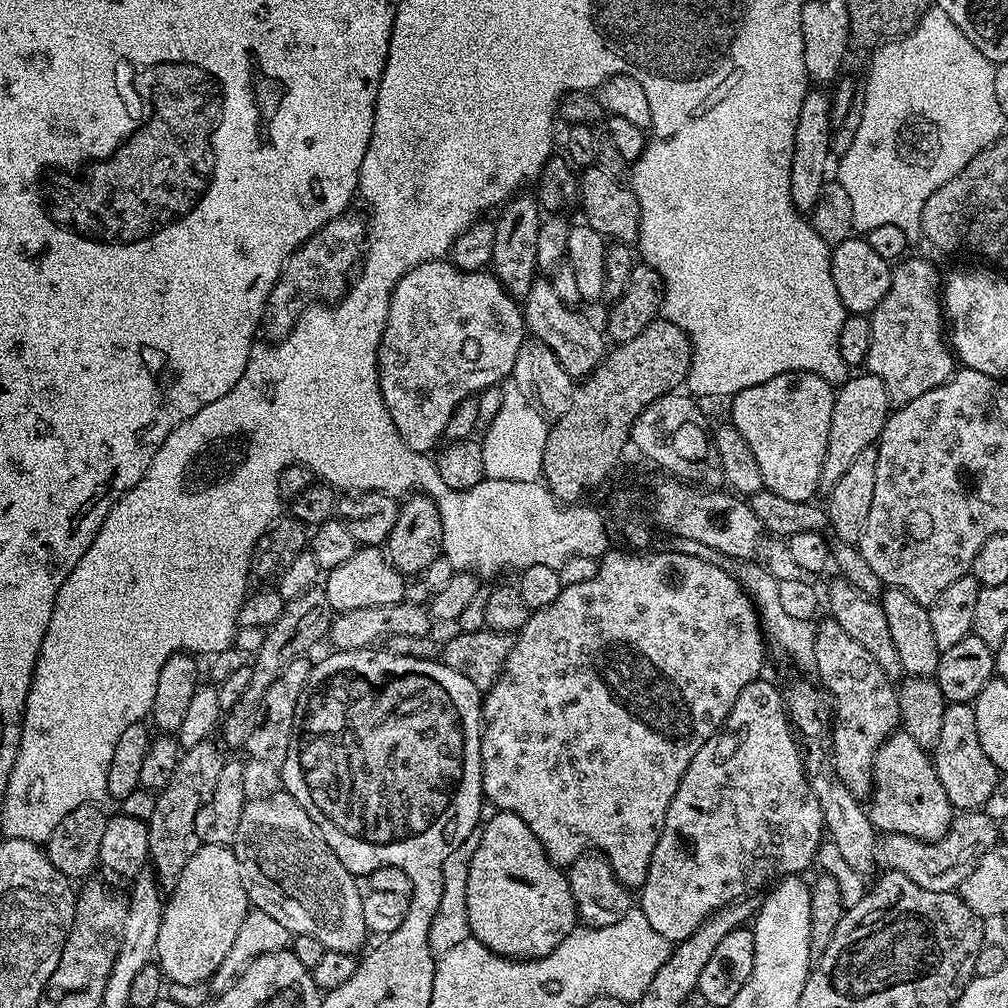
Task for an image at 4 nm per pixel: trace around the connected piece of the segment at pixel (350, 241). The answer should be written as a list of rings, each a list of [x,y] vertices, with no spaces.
[[[352,215],[335,216],[326,222],[326,226],[319,228],[301,248],[290,254],[276,279],[274,290],[268,295],[262,321],[263,335],[265,332],[268,338],[287,336],[288,331],[295,326],[296,319],[311,304],[339,301],[348,291],[350,277],[357,271],[366,247],[365,217]]]

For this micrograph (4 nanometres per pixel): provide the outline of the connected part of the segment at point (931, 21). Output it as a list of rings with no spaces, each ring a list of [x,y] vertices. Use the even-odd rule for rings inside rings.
[[[933,6],[924,13],[924,17],[917,22],[911,32],[881,43],[873,51],[877,52],[873,54],[872,65],[868,68],[868,85],[863,85],[862,88],[865,98],[862,122],[859,123],[858,132],[850,145],[850,150],[838,160],[840,164],[838,183],[843,186],[850,198],[850,206],[854,210],[854,229],[857,233],[867,234],[870,230],[874,230],[874,226],[898,226],[898,230],[902,230],[902,234],[906,234],[910,242],[916,242],[916,239],[919,241],[922,236],[920,231],[922,206],[926,206],[926,198],[930,198],[930,194],[934,194],[938,186],[950,182],[950,178],[954,178],[954,174],[958,174],[958,170],[962,170],[966,162],[974,158],[974,154],[978,154],[986,146],[993,144],[1005,132],[1006,118],[994,99],[994,64],[993,61],[988,61],[984,50],[981,45],[970,42],[970,38],[966,38],[966,34],[962,34],[962,30],[958,30],[958,26],[950,22],[950,14],[946,14],[938,6]]]

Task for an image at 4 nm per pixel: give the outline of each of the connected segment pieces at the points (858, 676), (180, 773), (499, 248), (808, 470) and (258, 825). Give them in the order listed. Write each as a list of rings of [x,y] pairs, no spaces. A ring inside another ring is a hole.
[[[831,618],[825,620],[824,625],[820,624],[815,629],[816,637],[814,638],[812,660],[814,665],[816,664],[817,674],[820,675],[819,683],[827,688],[828,694],[832,698],[834,766],[838,770],[838,778],[842,778],[842,782],[845,784],[846,790],[850,790],[850,794],[868,798],[872,794],[872,767],[876,751],[888,741],[893,732],[897,731],[900,724],[900,707],[896,697],[896,688],[893,681],[889,680],[882,670],[882,666],[878,666],[878,662],[874,662],[874,658],[870,658],[867,650],[862,650],[862,645],[859,642],[854,642],[854,638],[850,638],[850,634],[846,634],[846,630],[842,630],[842,626],[838,626],[835,620]]]
[[[207,739],[198,746],[183,749],[174,778],[159,789],[153,816],[146,821],[148,859],[161,889],[170,890],[175,886],[186,862],[190,862],[190,858],[194,858],[196,851],[202,847],[196,833],[196,820],[202,806],[210,802],[210,794],[214,794],[214,785],[218,783],[218,774],[222,774],[226,759],[225,753],[220,753],[212,743],[211,739]]]
[[[517,194],[499,209],[500,216],[495,219],[494,254],[491,271],[500,285],[513,299],[523,299],[530,286],[537,279],[538,226],[542,219],[540,203],[535,195]]]
[[[787,372],[770,378],[770,382],[736,393],[730,404],[730,423],[736,427],[738,434],[742,434],[742,438],[746,438],[750,450],[754,450],[754,458],[758,458],[758,467],[762,470],[764,488],[793,502],[811,501],[820,488],[822,462],[830,434],[830,414],[834,406],[833,385],[813,372]]]
[[[281,790],[249,799],[238,821],[238,834],[230,847],[240,863],[240,871],[244,873],[244,887],[248,889],[251,907],[266,910],[266,914],[271,914],[280,925],[286,926],[292,936],[310,934],[310,938],[318,938],[327,951],[356,954],[365,947],[364,939],[369,939],[370,933],[362,918],[364,896],[356,885],[359,884],[357,877],[342,866],[338,854],[330,850],[314,818],[298,806],[289,792]]]

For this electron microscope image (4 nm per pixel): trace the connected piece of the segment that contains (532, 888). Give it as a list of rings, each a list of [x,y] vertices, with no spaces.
[[[497,811],[483,825],[474,862],[468,867],[466,878],[466,910],[468,931],[478,942],[482,942],[499,956],[514,960],[536,960],[550,954],[566,937],[578,927],[574,894],[568,885],[567,875],[546,854],[542,842],[512,812]]]

